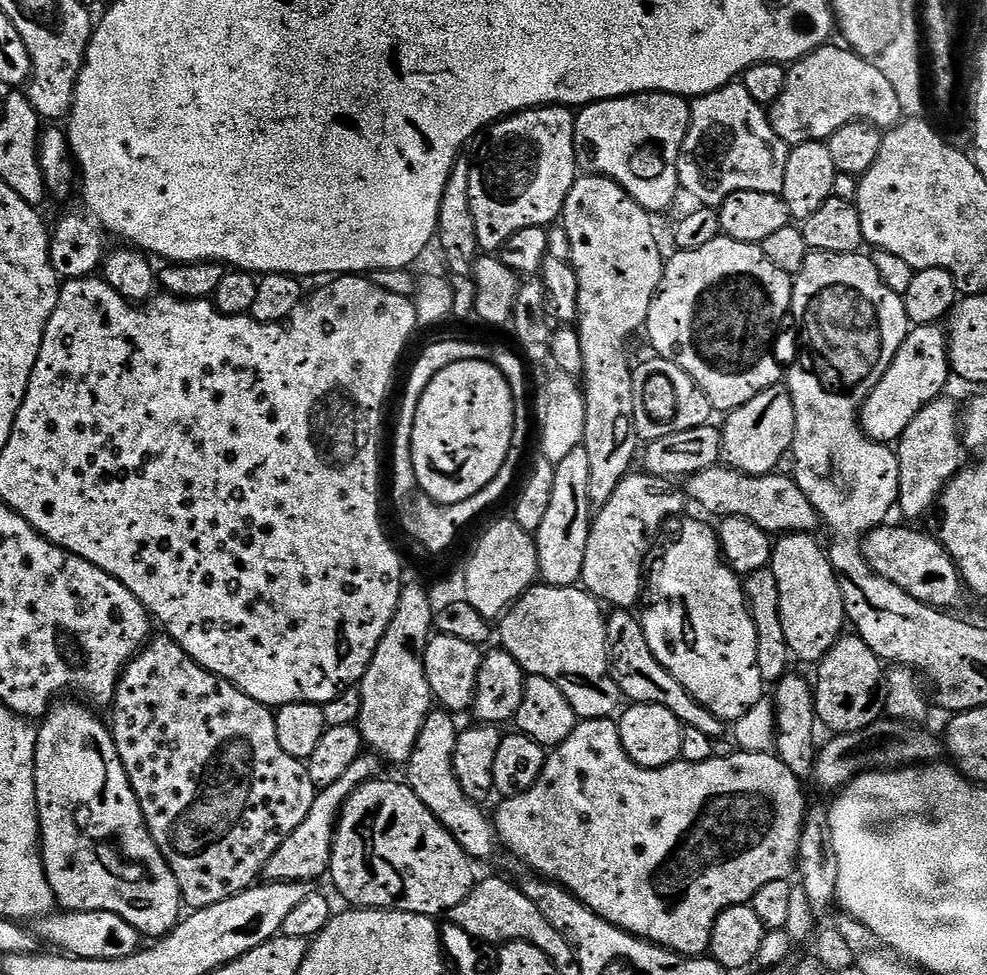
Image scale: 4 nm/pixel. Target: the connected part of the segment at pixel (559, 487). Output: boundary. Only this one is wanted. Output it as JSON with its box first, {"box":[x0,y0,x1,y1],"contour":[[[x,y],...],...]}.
{"box":[534,446,594,588],"contour":[[[581,446],[566,455],[556,465],[554,494],[550,494],[550,506],[546,519],[534,533],[539,579],[550,586],[570,588],[581,583],[582,562],[586,562],[586,542],[592,529],[594,509],[590,502],[590,457]]]}

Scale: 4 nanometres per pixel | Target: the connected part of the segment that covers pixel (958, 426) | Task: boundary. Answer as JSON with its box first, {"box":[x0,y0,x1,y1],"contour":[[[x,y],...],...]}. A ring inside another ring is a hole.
{"box":[894,400,966,522],"contour":[[[931,400],[906,426],[894,448],[898,458],[898,482],[900,498],[898,512],[908,522],[920,522],[928,511],[937,507],[944,487],[965,467],[966,449],[962,439],[962,408],[952,400]]]}

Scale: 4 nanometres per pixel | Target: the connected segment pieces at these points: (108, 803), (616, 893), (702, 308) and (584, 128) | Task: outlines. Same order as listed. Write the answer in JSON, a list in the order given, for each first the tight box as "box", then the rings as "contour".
[{"box":[34,703,182,938],"contour":[[[53,703],[47,716],[43,717],[36,734],[36,757],[34,758],[34,782],[36,783],[36,805],[38,806],[38,818],[40,819],[40,851],[44,858],[44,873],[50,882],[52,892],[56,896],[57,905],[69,912],[109,912],[118,914],[118,918],[126,918],[130,926],[140,931],[141,937],[163,938],[180,923],[182,919],[182,901],[180,887],[174,878],[174,870],[166,862],[162,850],[154,842],[150,830],[144,821],[142,810],[138,806],[138,798],[128,781],[126,770],[120,761],[120,755],[116,744],[112,741],[112,733],[109,725],[104,724],[91,712],[93,709],[87,703],[84,704],[60,704]]]},{"box":[494,719,810,956],"contour":[[[615,719],[580,720],[576,729],[555,748],[547,753],[544,769],[530,790],[517,796],[501,799],[500,809],[494,812],[494,823],[499,843],[504,844],[535,875],[560,884],[570,894],[574,894],[594,914],[606,922],[618,926],[623,932],[637,936],[639,940],[649,940],[661,944],[681,956],[704,956],[712,946],[714,922],[727,908],[748,904],[766,882],[787,880],[797,871],[800,858],[800,839],[804,830],[805,817],[808,815],[810,800],[804,797],[801,777],[780,761],[780,757],[767,752],[745,752],[736,750],[733,756],[713,755],[712,759],[697,764],[677,760],[665,768],[640,768],[626,754],[620,737],[620,726]]]},{"box":[646,234,793,413],"contour":[[[721,234],[718,238],[714,238],[714,242],[709,242],[707,246],[702,246],[698,250],[679,250],[673,251],[673,256],[664,265],[664,277],[660,283],[660,288],[656,292],[656,296],[652,299],[650,306],[650,314],[646,325],[646,333],[648,332],[648,340],[652,343],[652,348],[657,357],[661,360],[669,360],[674,362],[674,366],[682,366],[682,370],[686,370],[686,374],[690,374],[690,378],[694,378],[694,382],[704,391],[706,398],[711,402],[713,409],[717,413],[732,412],[743,409],[744,405],[750,403],[758,394],[762,394],[762,390],[767,388],[775,388],[782,380],[782,364],[776,361],[776,352],[772,349],[772,343],[776,340],[776,331],[780,328],[784,316],[789,315],[792,307],[792,286],[793,277],[787,276],[782,270],[778,270],[778,266],[770,263],[770,258],[766,258],[766,254],[762,254],[759,244],[747,244],[746,242],[738,242],[734,238]]]},{"box":[575,92,692,214],"contour":[[[637,92],[634,96],[619,96],[617,100],[599,100],[597,104],[585,104],[575,113],[576,166],[581,173],[605,176],[622,186],[634,202],[653,214],[664,212],[676,200],[681,191],[678,162],[680,148],[690,126],[692,113],[689,101],[669,92]]]}]

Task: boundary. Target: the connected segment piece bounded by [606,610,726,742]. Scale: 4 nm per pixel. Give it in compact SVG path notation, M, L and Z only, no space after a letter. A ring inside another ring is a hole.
M616 610L607 617L608 658L614 682L618 682L620 687L621 697L633 704L666 706L666 710L670 710L670 714L674 714L674 718L678 718L685 728L699 730L714 742L719 741L719 736L726 728L725 721L710 714L710 710L692 697L686 686L682 686L682 682L678 682L678 678L674 678L674 674L670 674L670 670L666 670L662 662L658 662L658 658L654 658L650 642L646 642L644 628L639 619L632 615L628 610Z

